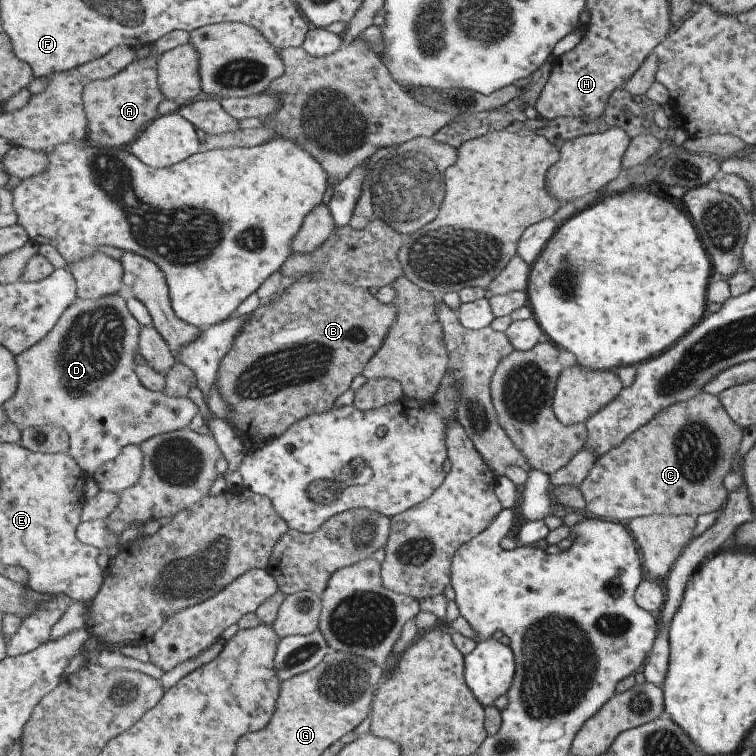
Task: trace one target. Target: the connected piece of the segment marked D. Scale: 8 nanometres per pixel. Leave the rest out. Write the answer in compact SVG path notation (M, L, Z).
M119 293L102 299L77 298L45 339L17 357L18 391L1 406L8 420L22 429L43 425L66 429L70 434L69 453L89 476L117 458L127 445L142 445L154 436L186 429L199 408L187 397L152 391L142 383L135 364L141 334L139 320L131 314L125 298Z

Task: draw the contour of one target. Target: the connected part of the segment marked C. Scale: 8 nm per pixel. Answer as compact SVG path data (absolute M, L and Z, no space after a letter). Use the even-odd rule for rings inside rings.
M701 392L691 397L689 400L672 404L669 408L659 411L649 423L639 427L637 431L632 432L623 442L615 448L611 449L606 455L603 455L593 465L593 468L589 471L586 478L579 485L580 492L583 494L586 501L585 510L588 510L599 518L609 520L614 523L621 523L626 525L631 519L637 517L646 517L651 515L689 515L694 518L699 515L710 513L711 511L721 510L726 503L727 491L722 483L722 478L730 472L730 460L732 454L737 452L739 442L741 440L741 431L736 424L727 416L727 413L723 410L718 397L712 394Z

